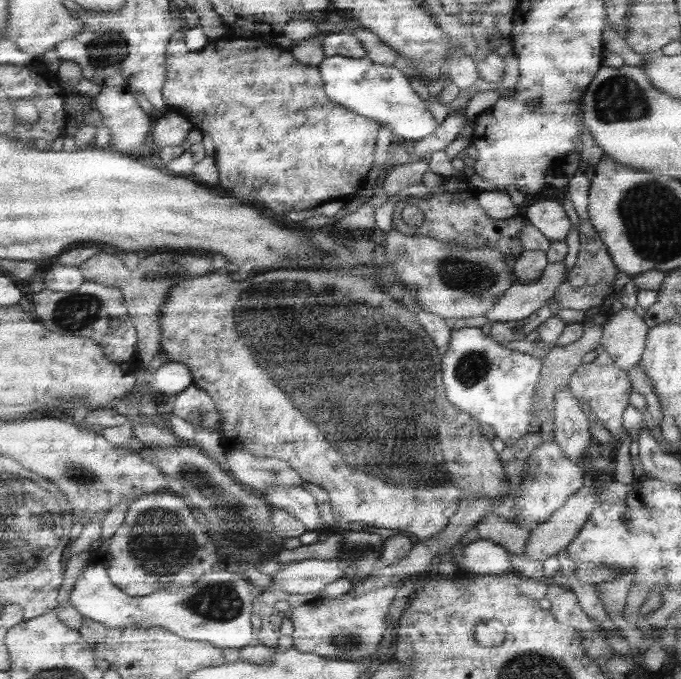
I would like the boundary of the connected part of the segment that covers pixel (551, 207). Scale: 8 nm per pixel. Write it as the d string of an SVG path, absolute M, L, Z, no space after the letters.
M555 200L535 202L527 208L525 220L529 226L537 228L543 238L551 242L563 242L571 230L569 218L563 212L563 206Z

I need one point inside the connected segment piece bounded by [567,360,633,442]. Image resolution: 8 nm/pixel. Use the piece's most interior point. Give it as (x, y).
(603, 389)

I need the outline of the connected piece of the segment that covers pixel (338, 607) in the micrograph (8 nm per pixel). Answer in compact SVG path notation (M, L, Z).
M385 586L385 588L377 588L359 596L353 594L345 594L341 598L333 598L333 600L317 600L305 606L297 606L295 610L291 610L289 602L279 602L273 600L275 608L281 612L289 614L289 620L295 626L295 634L293 634L293 646L295 650L301 652L309 652L309 654L321 654L325 658L337 658L337 660L365 660L371 658L373 654L377 654L381 638L387 630L387 614L389 614L389 606L397 594L399 586Z

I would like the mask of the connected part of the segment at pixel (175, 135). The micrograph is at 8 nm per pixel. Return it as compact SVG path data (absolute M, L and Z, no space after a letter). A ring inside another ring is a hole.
M171 112L165 118L155 120L153 142L157 144L157 152L163 150L165 146L183 146L191 130L193 130L193 124L179 112Z

